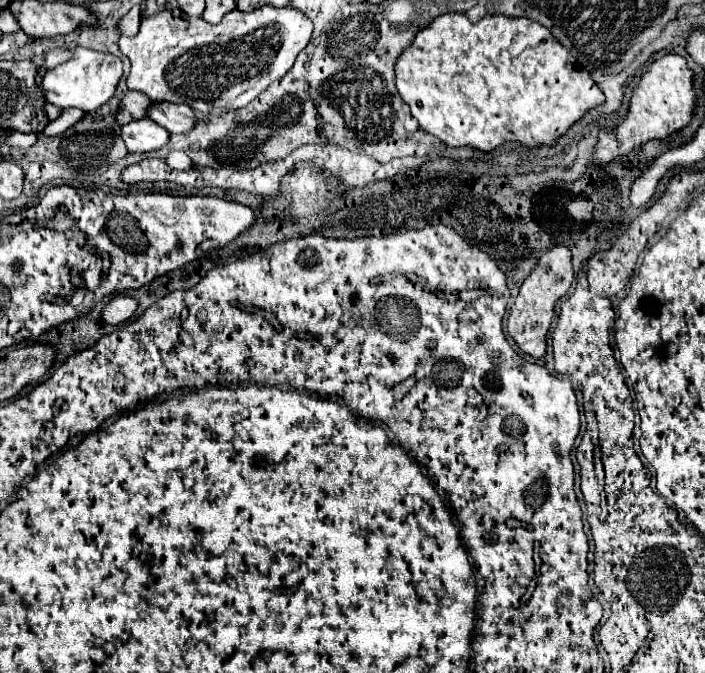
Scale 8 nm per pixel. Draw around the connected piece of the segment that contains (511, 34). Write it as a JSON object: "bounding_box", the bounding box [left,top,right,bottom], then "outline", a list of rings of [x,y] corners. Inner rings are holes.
{"bounding_box":[395,14,605,152],"outline":[[[441,14],[437,16],[431,24],[427,24],[423,30],[419,30],[411,42],[409,48],[405,48],[401,52],[401,56],[397,58],[397,64],[395,64],[395,86],[403,98],[403,102],[411,108],[411,114],[413,118],[419,122],[419,126],[437,136],[441,142],[445,142],[447,146],[473,146],[473,148],[479,148],[483,152],[491,152],[495,150],[497,146],[505,144],[505,142],[519,142],[519,144],[525,144],[527,148],[535,148],[539,144],[555,144],[555,140],[559,136],[563,136],[567,132],[567,128],[577,122],[587,110],[591,110],[593,106],[601,104],[605,100],[603,92],[599,90],[599,86],[591,80],[589,72],[571,56],[571,52],[559,44],[559,40],[555,40],[551,36],[551,32],[529,20],[529,18],[509,18],[509,16],[501,16],[501,14],[493,14],[493,16],[483,16],[479,22],[471,22],[467,18],[467,14]]]}

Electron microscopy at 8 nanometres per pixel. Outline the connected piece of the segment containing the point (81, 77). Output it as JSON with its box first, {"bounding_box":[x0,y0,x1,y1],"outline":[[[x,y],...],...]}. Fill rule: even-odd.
{"bounding_box":[37,48,123,112],"outline":[[[53,48],[45,52],[43,64],[37,70],[37,84],[41,86],[45,100],[61,108],[81,108],[83,112],[95,112],[115,92],[123,74],[123,64],[113,54],[103,54],[89,48]]]}

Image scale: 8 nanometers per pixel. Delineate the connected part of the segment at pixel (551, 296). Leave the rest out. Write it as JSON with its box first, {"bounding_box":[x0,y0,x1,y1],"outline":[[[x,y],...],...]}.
{"bounding_box":[507,246,573,358],"outline":[[[553,246],[549,252],[545,252],[541,256],[541,260],[533,268],[533,272],[523,282],[523,286],[519,290],[519,296],[517,296],[517,300],[511,308],[507,330],[515,338],[519,348],[525,350],[529,356],[533,356],[533,358],[543,358],[545,356],[545,348],[547,348],[545,334],[547,334],[547,328],[549,328],[551,318],[553,318],[555,302],[561,296],[567,294],[567,290],[571,286],[571,280],[573,280],[571,250],[567,246]]]}

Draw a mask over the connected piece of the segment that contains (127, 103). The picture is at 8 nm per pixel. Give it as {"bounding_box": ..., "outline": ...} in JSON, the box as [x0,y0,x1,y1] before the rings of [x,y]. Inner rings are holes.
{"bounding_box":[117,92,151,124],"outline":[[[127,92],[125,98],[121,100],[121,108],[117,112],[117,122],[119,124],[125,124],[125,122],[131,122],[131,120],[141,120],[141,118],[147,118],[147,110],[149,110],[149,104],[151,100],[141,94],[141,92]]]}

